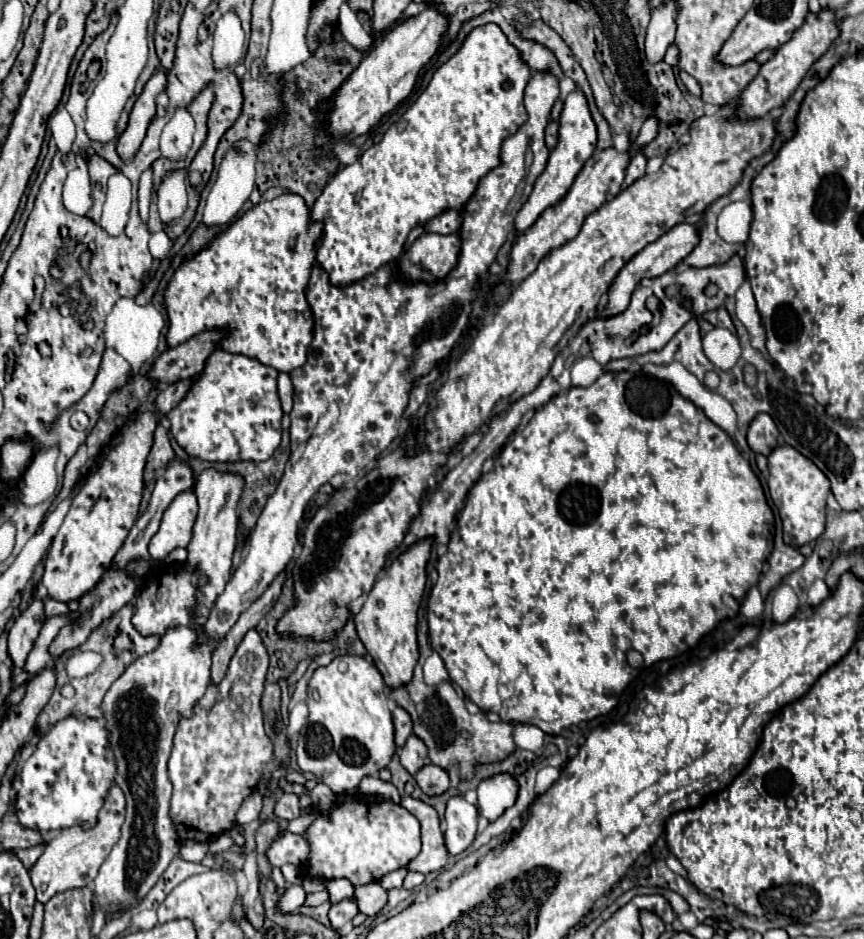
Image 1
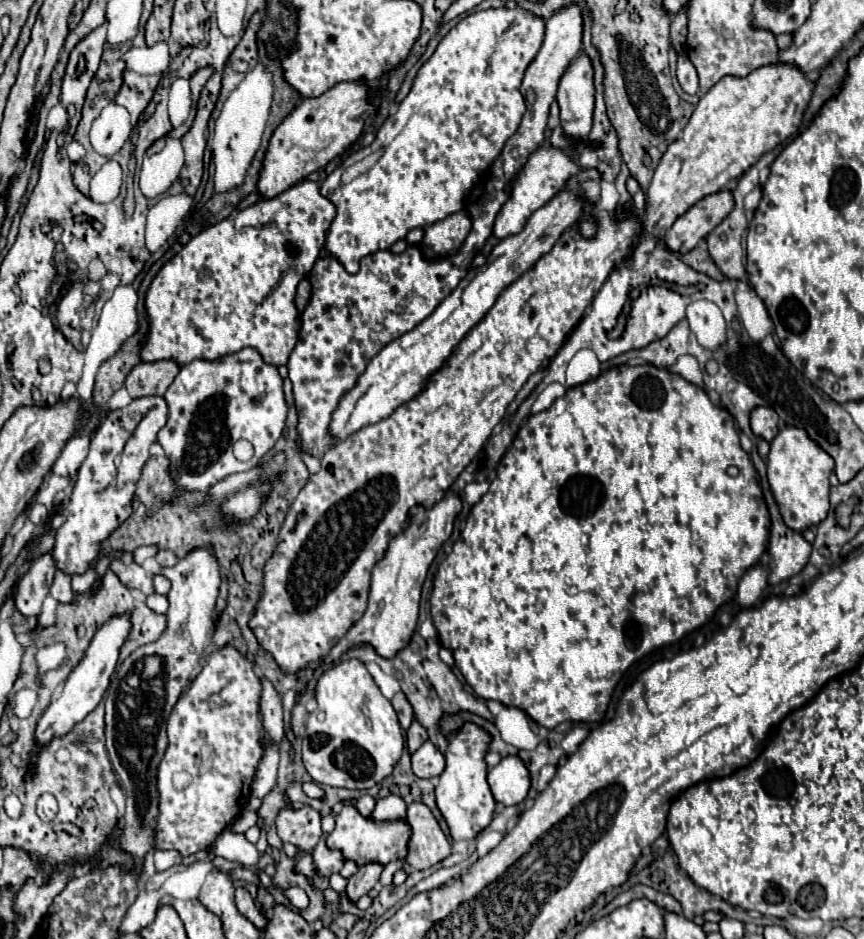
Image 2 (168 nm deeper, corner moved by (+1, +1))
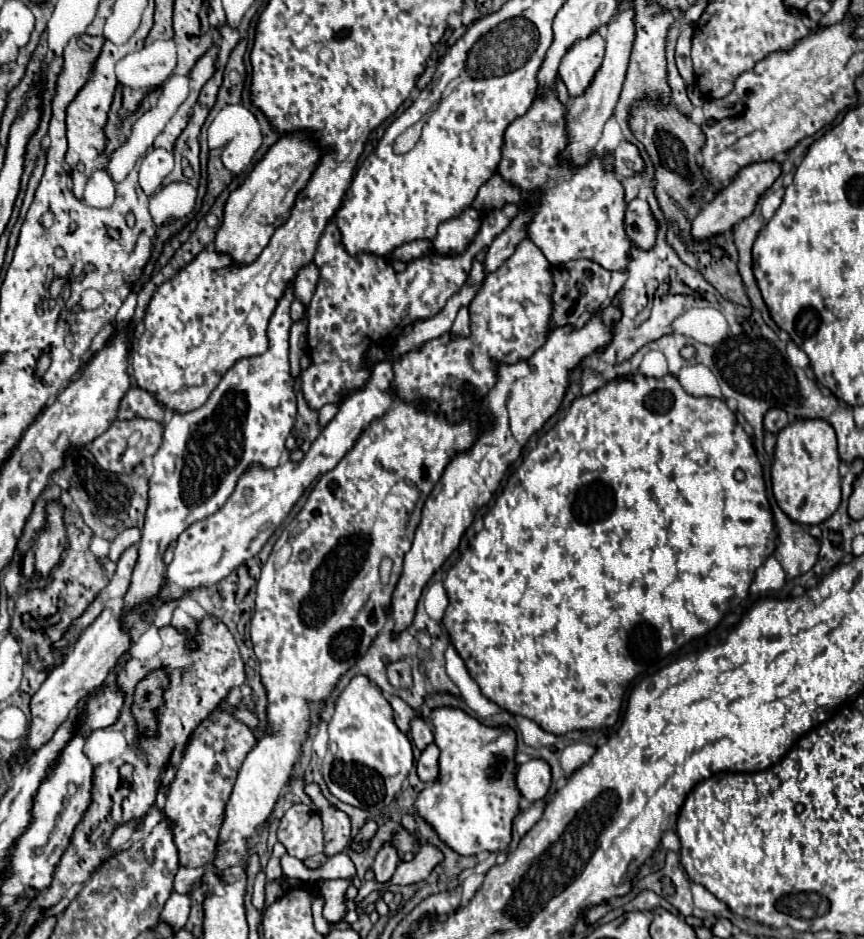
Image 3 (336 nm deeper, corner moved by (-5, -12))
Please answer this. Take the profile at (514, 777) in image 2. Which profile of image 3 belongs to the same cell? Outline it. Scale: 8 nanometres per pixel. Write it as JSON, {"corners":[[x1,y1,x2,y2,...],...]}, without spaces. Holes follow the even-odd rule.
{"corners":[[529,759,517,771,517,787,529,801,541,799,551,787,551,767,543,759]]}

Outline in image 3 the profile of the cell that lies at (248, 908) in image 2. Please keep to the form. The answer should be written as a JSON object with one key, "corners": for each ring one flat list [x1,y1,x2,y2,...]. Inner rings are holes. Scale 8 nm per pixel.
{"corners":[[259,871,255,879,255,887,253,887,253,905,259,911,263,909,263,901,265,901,265,883,267,883,265,871]]}

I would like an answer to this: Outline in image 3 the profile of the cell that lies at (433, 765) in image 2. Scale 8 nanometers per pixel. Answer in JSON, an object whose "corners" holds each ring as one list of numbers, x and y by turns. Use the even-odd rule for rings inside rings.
{"corners":[[435,743,427,745,427,749,421,751,421,757,417,761,417,775,423,783,429,783,439,773,439,749]]}

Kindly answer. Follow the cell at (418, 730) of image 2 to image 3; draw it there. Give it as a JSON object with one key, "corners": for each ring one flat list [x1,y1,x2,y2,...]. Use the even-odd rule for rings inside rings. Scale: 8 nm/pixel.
{"corners":[[415,717,415,719,411,721,409,735,411,735,413,743,417,745,417,749,425,749,429,743,433,743,433,731,431,731,429,725,423,721,423,717]]}

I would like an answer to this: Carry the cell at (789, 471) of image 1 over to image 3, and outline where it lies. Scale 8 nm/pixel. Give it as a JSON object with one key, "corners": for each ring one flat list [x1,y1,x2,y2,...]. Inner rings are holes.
{"corners":[[823,419,793,421,777,435,771,465,773,495,779,507,797,523,819,525,829,519,841,503,841,475,835,429]]}

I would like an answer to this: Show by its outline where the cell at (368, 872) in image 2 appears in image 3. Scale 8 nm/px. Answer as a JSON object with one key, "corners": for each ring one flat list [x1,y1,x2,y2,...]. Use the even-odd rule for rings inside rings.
{"corners":[[385,843,381,845,377,857,375,857,375,863,373,863,373,871,375,871,375,879,377,881,389,881,393,871,397,869,399,865,399,855,397,855,397,849,391,845,391,843]]}

